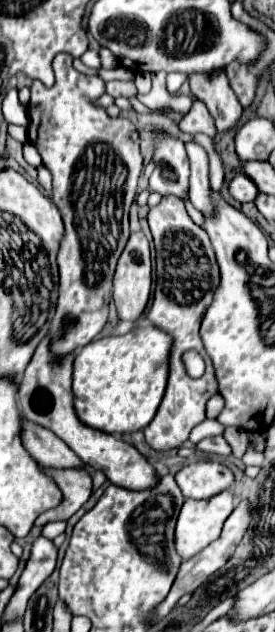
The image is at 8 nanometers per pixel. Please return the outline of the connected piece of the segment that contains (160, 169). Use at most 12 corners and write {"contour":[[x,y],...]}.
{"contour":[[166,130],[150,140],[150,190],[182,194],[190,174],[184,142]]}

